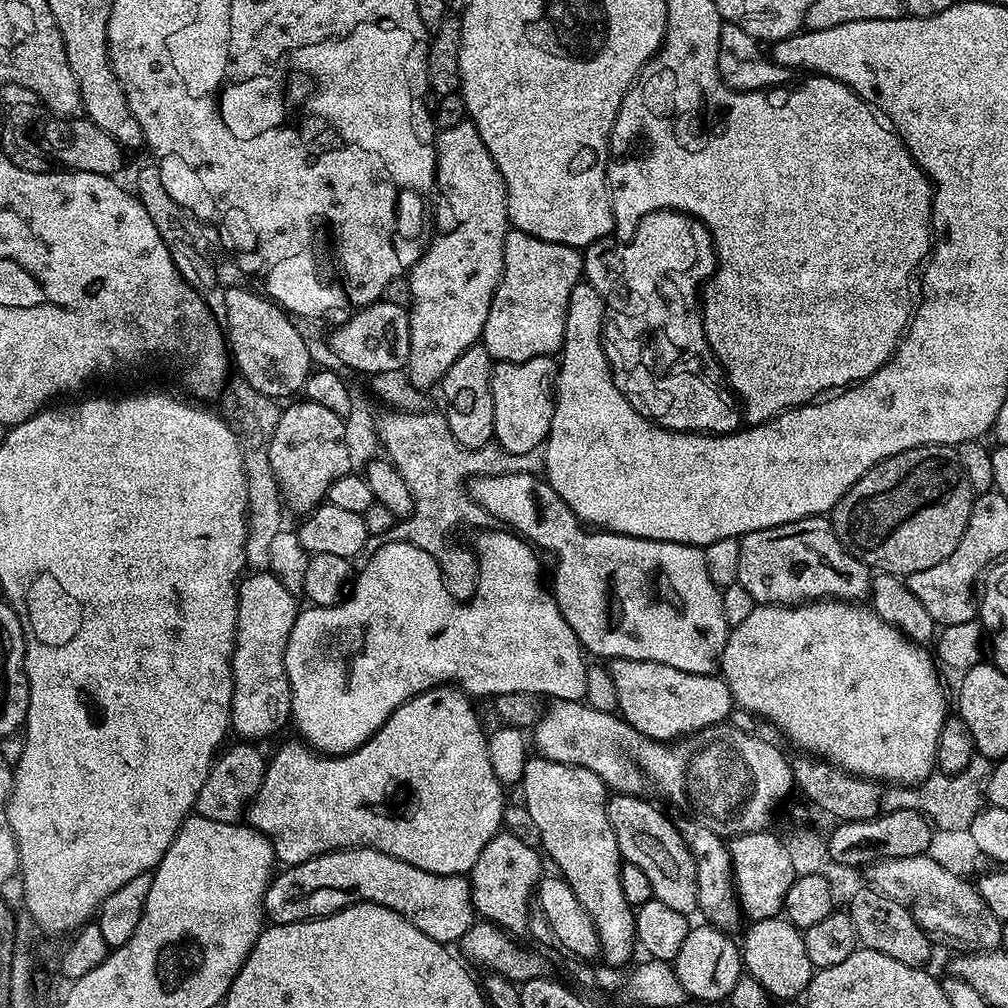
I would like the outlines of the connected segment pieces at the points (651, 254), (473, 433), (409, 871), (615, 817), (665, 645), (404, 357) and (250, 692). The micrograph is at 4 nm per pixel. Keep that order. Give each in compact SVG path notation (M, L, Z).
M671 210L651 212L638 222L632 240L617 243L615 246L617 247L616 252L600 252L593 260L590 260L591 267L587 269L586 276L594 286L594 290L598 290L604 299L604 335L602 337L604 353L618 390L622 390L622 394L630 402L630 406L634 406L634 410L639 416L645 416L647 420L654 421L660 428L667 428L670 432L723 434L737 431L742 424L742 412L738 407L737 395L729 387L729 383L721 371L721 366L716 360L710 345L708 345L708 335L704 329L701 289L705 287L707 281L712 279L717 262L716 246L712 242L712 235L708 232L708 227L700 223L695 216L689 216L686 212Z
M483 343L471 344L469 348L446 370L442 381L444 404L442 415L448 420L450 434L462 448L486 448L493 439L494 398L492 397L493 358Z
M342 848L338 852L327 852L301 864L285 867L283 871L281 876L280 873L273 875L264 895L264 914L272 924L319 920L322 916L332 916L355 904L377 904L402 914L402 918L418 926L426 938L452 946L461 940L466 930L472 928L476 916L476 908L472 905L472 886L464 876L430 874L426 870L418 870L418 866L410 866L410 862L402 862L373 848Z
M636 794L613 795L608 801L608 817L610 826L614 826L614 838L618 838L621 857L646 873L653 897L678 910L678 914L691 917L692 911L695 913L700 907L698 878L694 858L675 823L668 821L654 805L639 800Z
M503 472L501 476L474 476L467 481L466 487L468 496L491 519L492 516L496 519L493 521L499 522L511 531L523 536L529 544L537 549L543 550L545 548L546 551L552 552L553 558L556 559L556 569L552 572L552 580L550 576L550 591L556 598L556 604L562 610L562 618L566 618L570 630L578 638L580 647L584 649L585 653L592 655L593 652L596 655L593 657L603 658L608 662L614 660L662 662L666 666L674 666L674 670L682 670L699 676L710 676L720 672L720 656L724 652L724 643L728 641L730 629L722 614L721 589L717 588L710 578L710 574L706 570L706 558L697 545L679 544L669 540L643 540L637 536L624 536L621 532L589 530L581 521L577 520L570 510L570 506L566 506L566 502L562 502L562 498L553 490L547 479L531 472Z
M387 298L379 304L353 311L341 328L331 329L330 339L334 354L338 354L345 369L368 372L369 377L383 372L399 372L407 369L410 358L410 318L409 309L394 306Z
M256 570L248 575L238 584L236 645L232 651L234 698L231 731L237 732L240 735L237 737L245 741L261 742L274 735L284 723L289 723L292 714L292 691L286 674L284 651L290 630L294 630L298 596L270 571Z

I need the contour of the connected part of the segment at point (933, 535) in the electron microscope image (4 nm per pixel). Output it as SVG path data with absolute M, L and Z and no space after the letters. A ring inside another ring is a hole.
M927 444L894 454L862 474L862 478L854 482L850 491L832 509L830 519L836 537L844 543L851 556L858 557L877 573L906 578L918 574L918 570L930 570L930 566L938 566L942 558L954 554L954 546L962 542L973 499L974 493L962 470L956 448L950 444Z

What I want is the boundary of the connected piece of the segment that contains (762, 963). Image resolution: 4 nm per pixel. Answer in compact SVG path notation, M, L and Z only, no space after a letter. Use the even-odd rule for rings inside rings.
M783 915L753 920L747 926L744 944L742 940L743 971L758 981L773 1001L803 997L814 971L810 954L806 954L803 931L795 928Z

